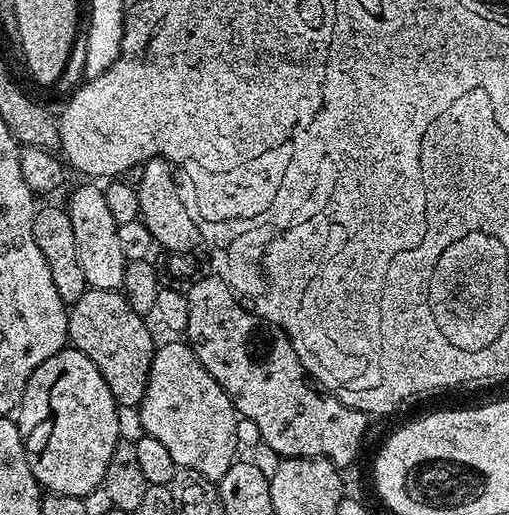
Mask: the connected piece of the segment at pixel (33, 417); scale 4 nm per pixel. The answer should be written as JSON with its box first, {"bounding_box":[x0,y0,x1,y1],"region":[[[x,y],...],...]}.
{"bounding_box":[17,349,121,496],"region":[[[74,349],[58,351],[49,361],[37,365],[33,377],[25,385],[23,400],[19,403],[17,424],[23,439],[24,451],[28,457],[29,469],[41,488],[52,495],[85,496],[93,489],[103,486],[105,465],[113,457],[113,449],[121,442],[119,435],[119,414],[113,393],[105,385],[105,377],[85,357],[85,353]]]}

